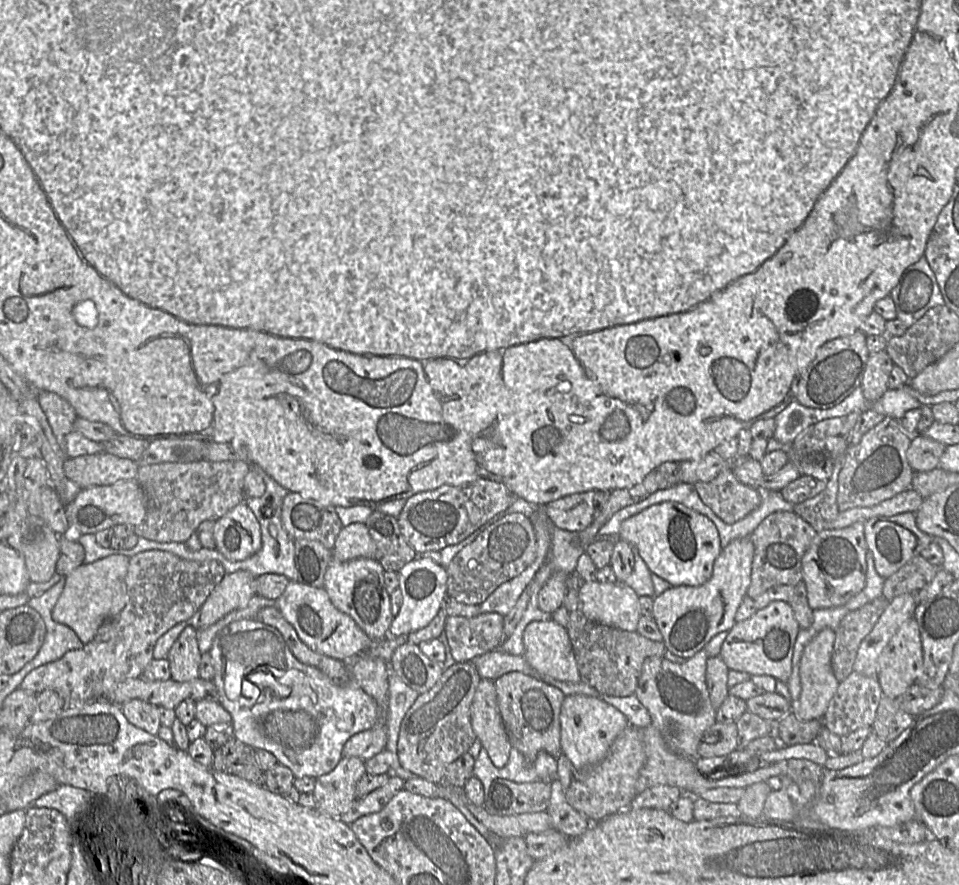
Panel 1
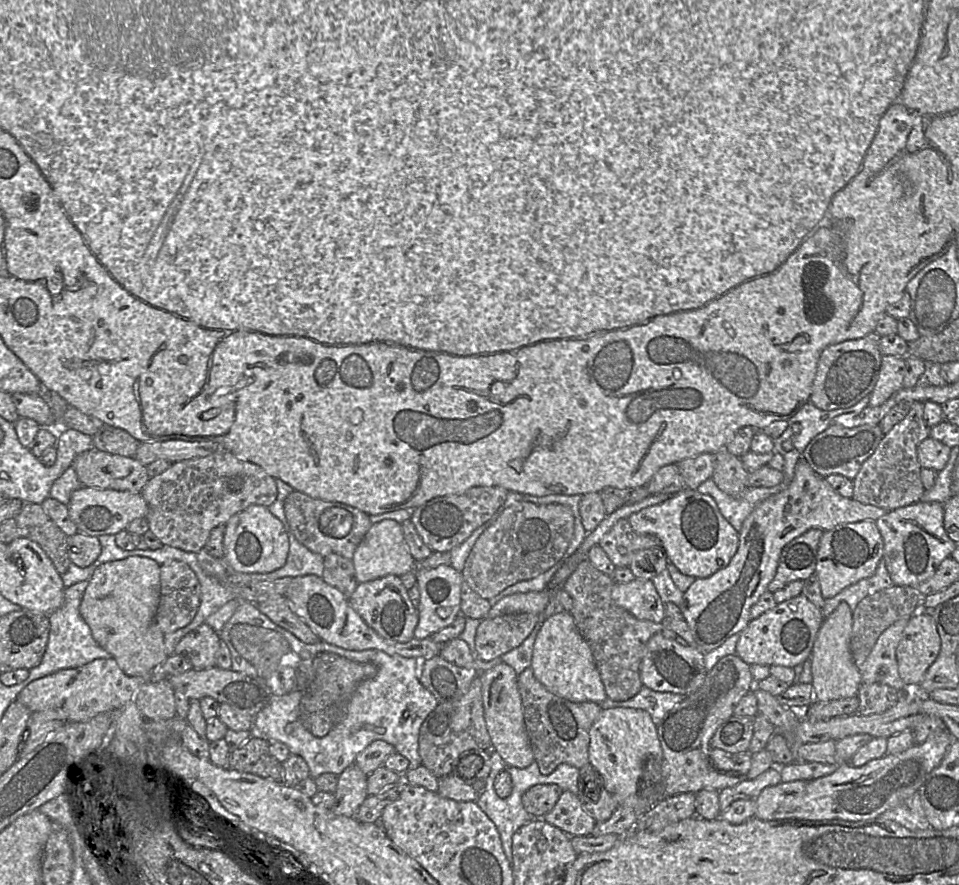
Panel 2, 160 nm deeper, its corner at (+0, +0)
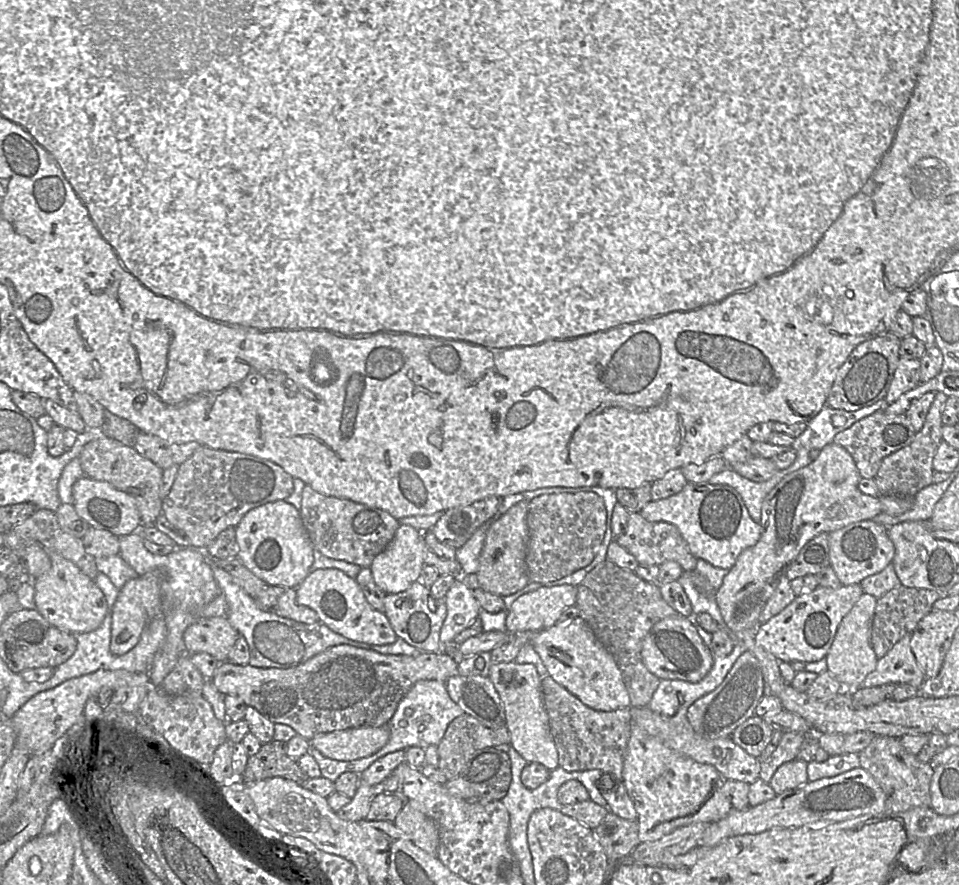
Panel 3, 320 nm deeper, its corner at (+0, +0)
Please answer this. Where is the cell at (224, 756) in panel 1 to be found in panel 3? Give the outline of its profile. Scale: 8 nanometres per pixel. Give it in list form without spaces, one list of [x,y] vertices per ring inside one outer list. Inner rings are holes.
[[[277,740],[262,744],[260,750],[256,754],[249,756],[241,779],[243,782],[257,782],[272,777],[282,777],[300,785],[310,778],[299,767],[297,760],[287,755],[285,743]]]

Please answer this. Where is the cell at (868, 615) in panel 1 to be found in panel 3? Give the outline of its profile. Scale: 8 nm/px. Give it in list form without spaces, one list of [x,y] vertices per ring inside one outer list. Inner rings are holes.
[[[900,585],[877,599],[871,629],[871,645],[878,660],[904,636],[913,633],[921,619],[932,611],[939,598],[936,591]]]

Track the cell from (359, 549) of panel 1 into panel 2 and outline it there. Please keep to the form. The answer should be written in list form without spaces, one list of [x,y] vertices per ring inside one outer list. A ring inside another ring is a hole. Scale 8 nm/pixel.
[[[389,519],[371,525],[357,546],[351,560],[358,583],[368,582],[387,575],[401,576],[409,571],[415,571],[417,562],[410,554],[404,540],[401,523]]]

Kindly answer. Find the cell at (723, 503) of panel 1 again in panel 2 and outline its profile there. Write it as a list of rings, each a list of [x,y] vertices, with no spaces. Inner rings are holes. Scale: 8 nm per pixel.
[[[726,449],[715,453],[716,465],[711,479],[716,486],[730,496],[738,496],[747,489],[748,472],[741,459]]]

